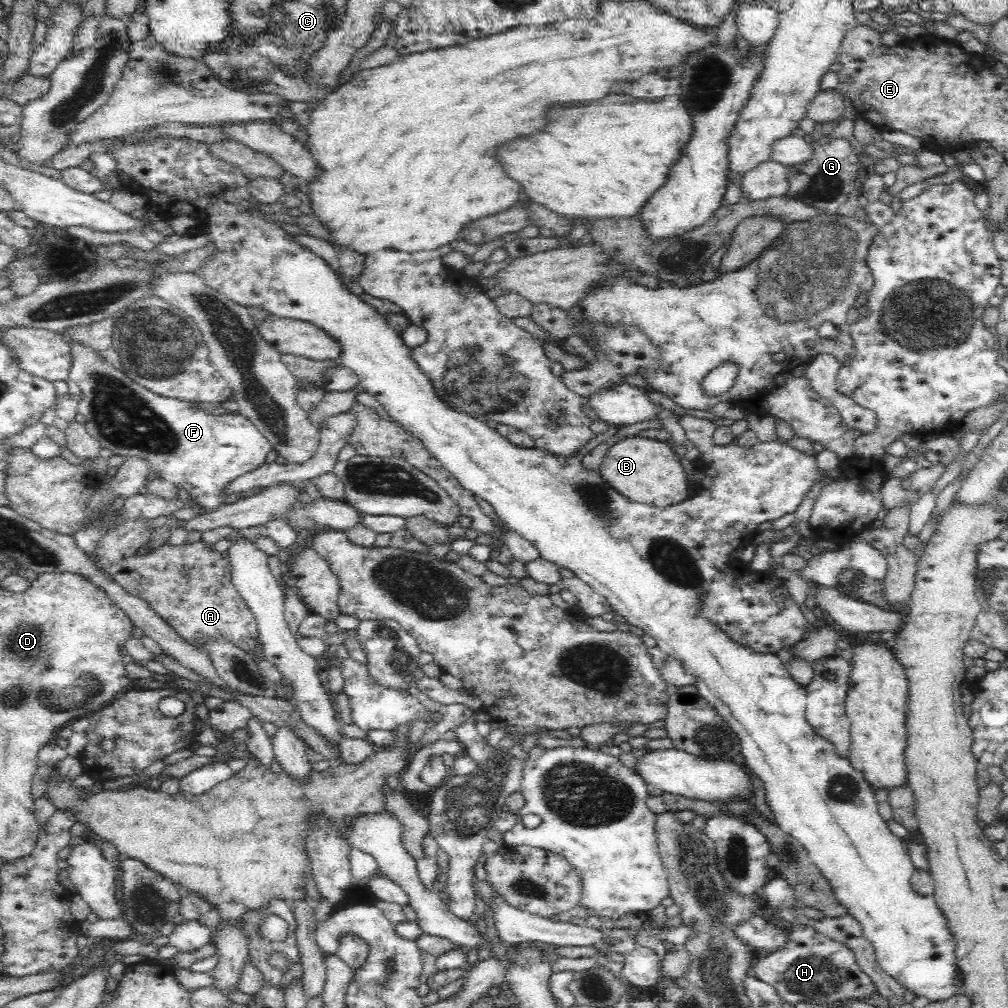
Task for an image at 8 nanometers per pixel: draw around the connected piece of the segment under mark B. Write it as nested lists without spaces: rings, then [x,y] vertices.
[[[635,435],[620,440],[608,451],[599,474],[606,484],[629,501],[663,507],[688,498],[687,478],[679,459],[668,444]]]

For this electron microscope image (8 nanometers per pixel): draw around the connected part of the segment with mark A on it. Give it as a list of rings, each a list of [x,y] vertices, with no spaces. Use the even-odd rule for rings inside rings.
[[[150,521],[125,523],[116,529],[111,529],[102,537],[98,544],[100,554],[96,556],[102,568],[126,592],[147,600],[152,605],[152,609],[164,617],[176,633],[187,641],[192,642],[198,637],[226,637],[238,647],[251,652],[259,643],[259,632],[254,615],[231,583],[228,555],[212,549],[212,545],[206,545],[202,541],[178,546],[164,543],[149,553],[140,554],[138,549],[142,548],[152,535],[150,524]]]

